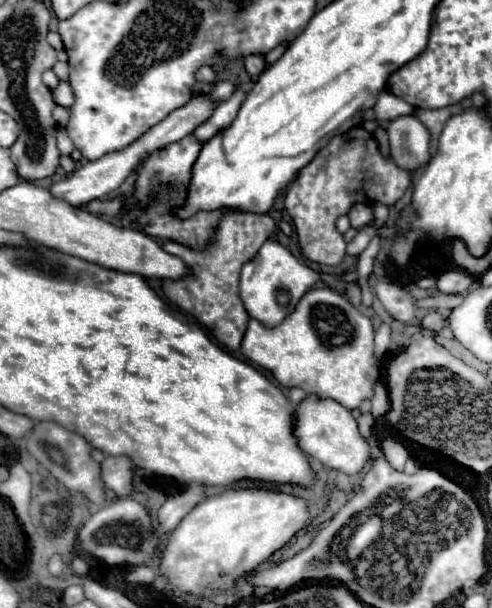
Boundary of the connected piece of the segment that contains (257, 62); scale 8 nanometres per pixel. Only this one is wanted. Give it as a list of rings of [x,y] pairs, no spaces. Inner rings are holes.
[[[248,55],[246,61],[244,61],[244,67],[246,67],[246,71],[250,75],[256,77],[256,75],[260,75],[266,69],[266,61],[264,61],[262,55]]]

